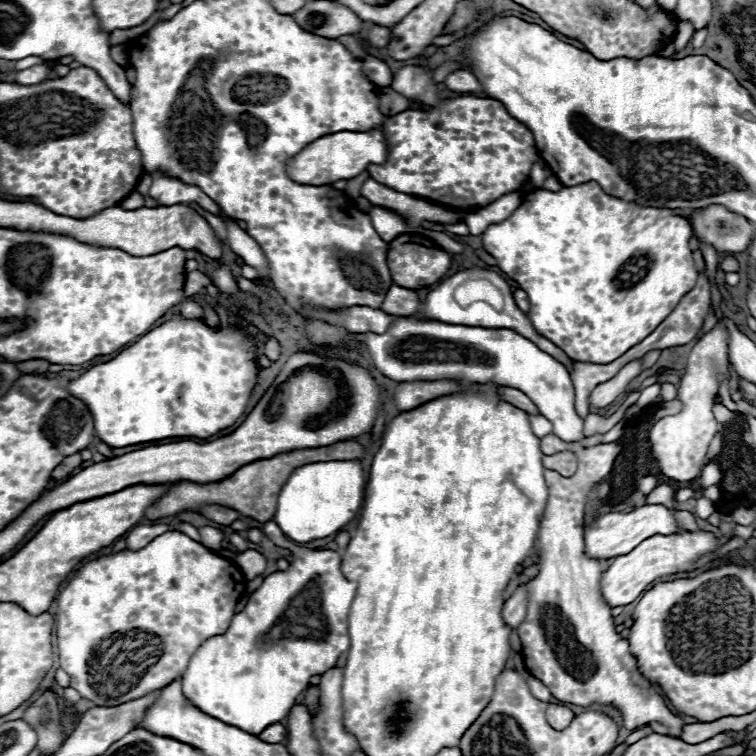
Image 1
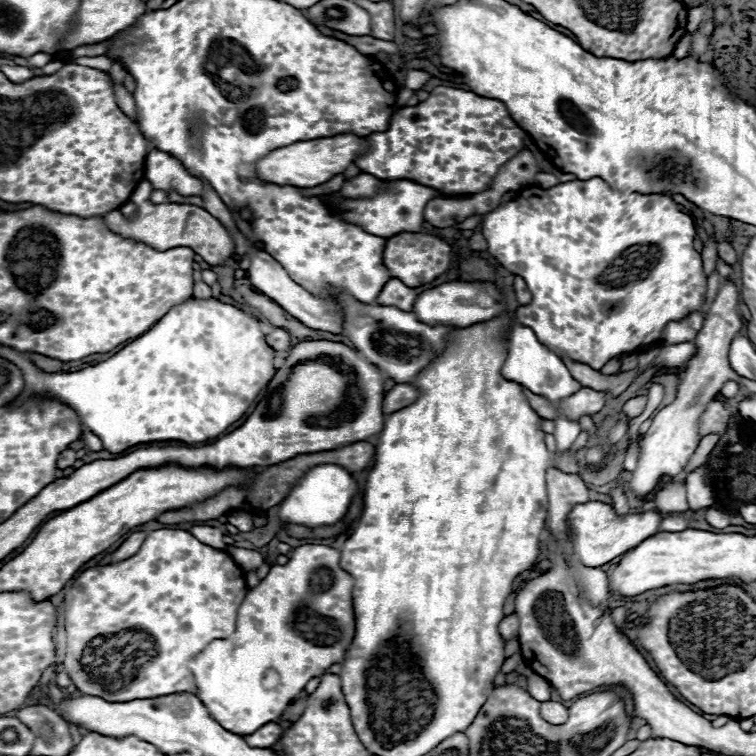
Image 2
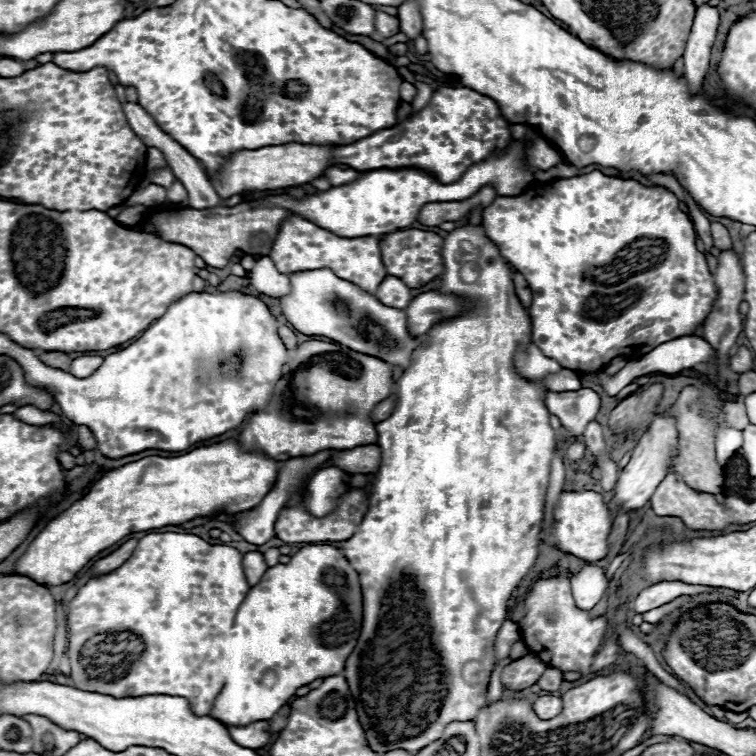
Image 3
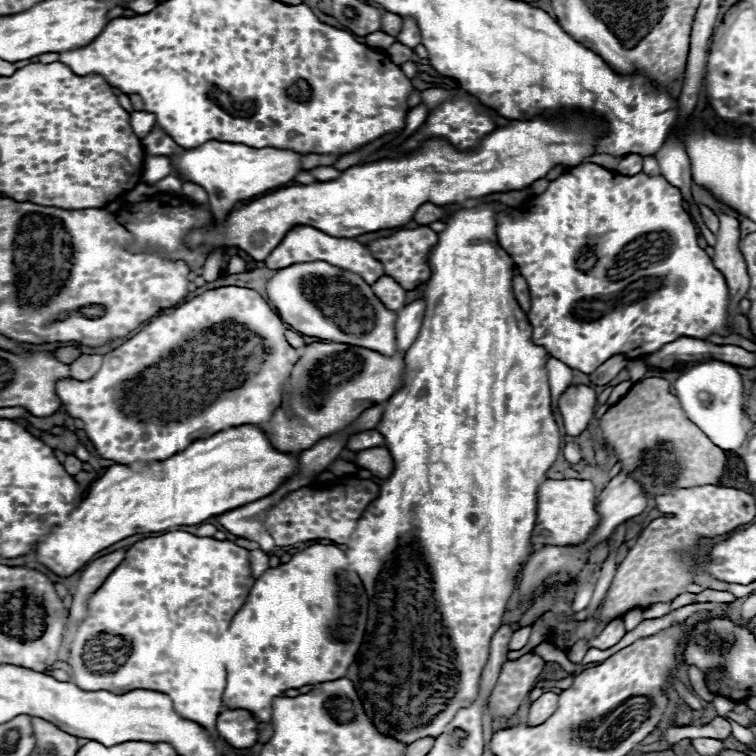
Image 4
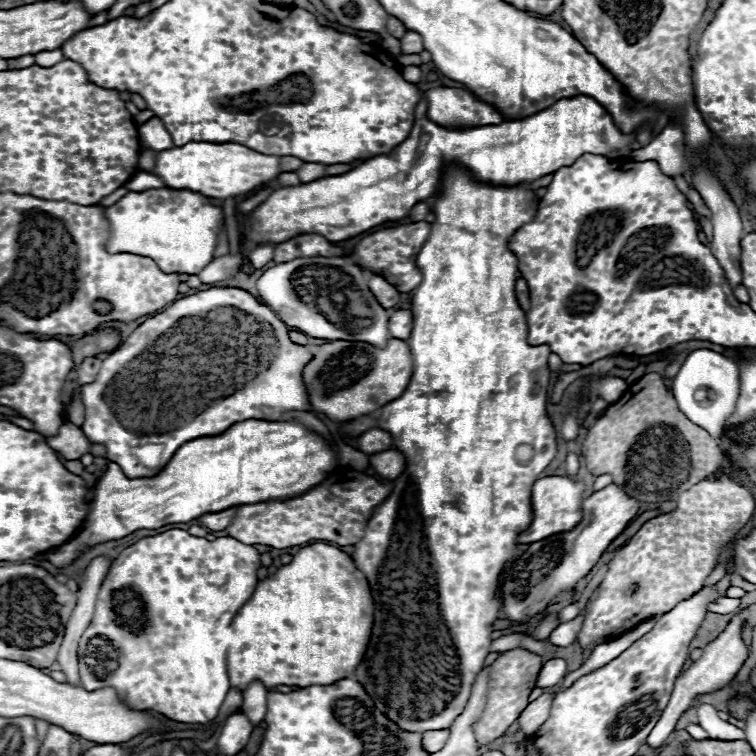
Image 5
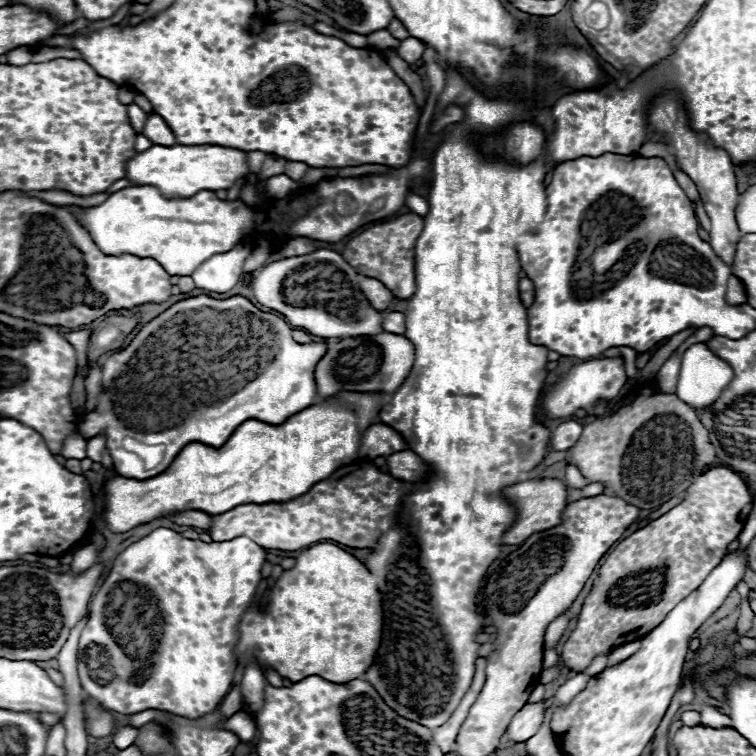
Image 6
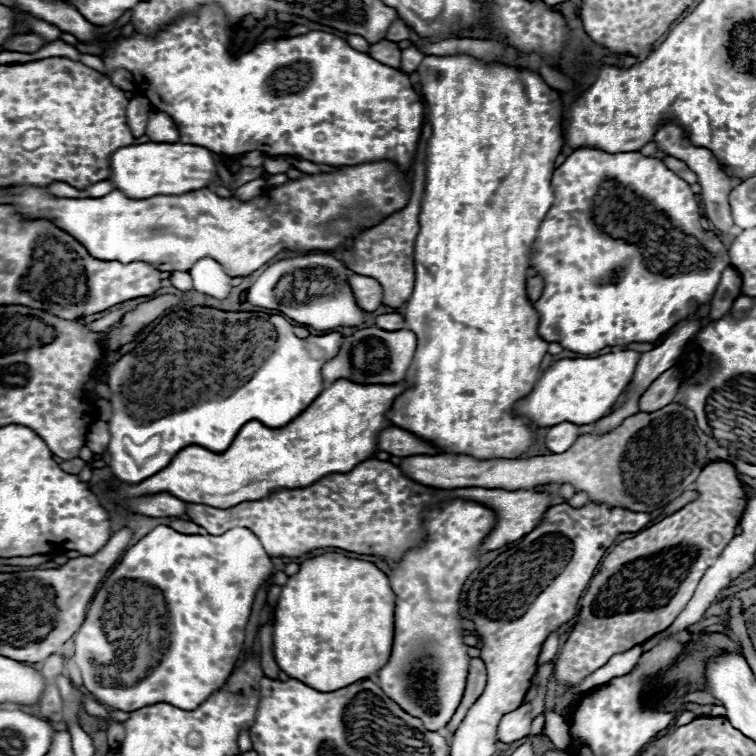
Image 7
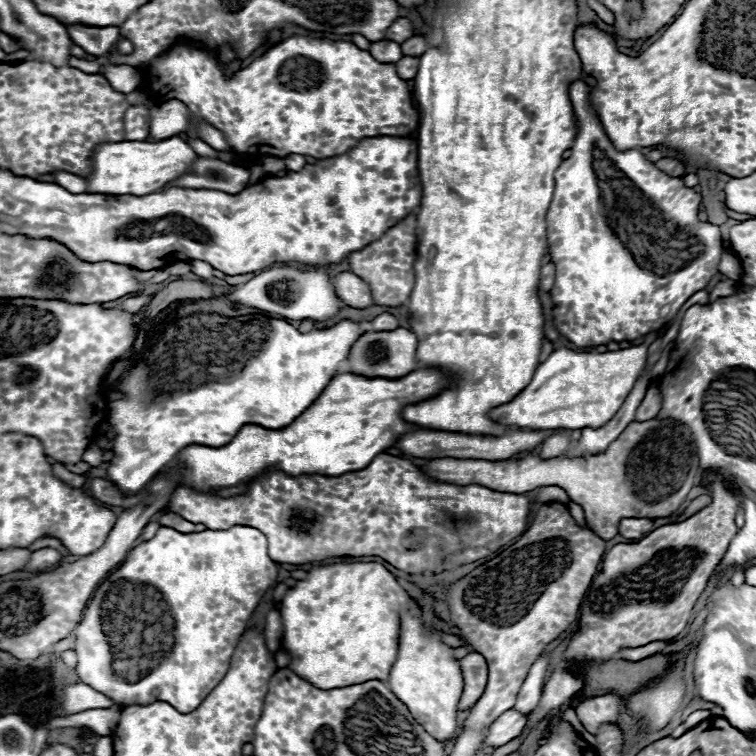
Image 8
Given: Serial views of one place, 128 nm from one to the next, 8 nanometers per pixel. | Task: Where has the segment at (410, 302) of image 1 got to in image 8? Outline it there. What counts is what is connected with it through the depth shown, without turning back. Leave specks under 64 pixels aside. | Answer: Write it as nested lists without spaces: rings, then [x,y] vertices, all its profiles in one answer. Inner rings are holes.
[[[342,272],[342,274],[338,274],[338,276],[334,278],[332,286],[334,286],[334,292],[338,294],[338,298],[340,298],[344,304],[352,306],[352,308],[368,308],[368,306],[374,304],[368,284],[366,284],[362,278],[354,276],[352,272]]]

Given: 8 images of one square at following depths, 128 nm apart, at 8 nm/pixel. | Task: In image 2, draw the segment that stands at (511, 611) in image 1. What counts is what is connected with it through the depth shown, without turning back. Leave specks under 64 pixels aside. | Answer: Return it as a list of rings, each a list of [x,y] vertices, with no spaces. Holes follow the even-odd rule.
[[[516,614],[506,616],[506,618],[500,622],[500,634],[502,634],[504,642],[508,642],[508,640],[512,640],[512,638],[518,636],[518,618],[516,618]]]

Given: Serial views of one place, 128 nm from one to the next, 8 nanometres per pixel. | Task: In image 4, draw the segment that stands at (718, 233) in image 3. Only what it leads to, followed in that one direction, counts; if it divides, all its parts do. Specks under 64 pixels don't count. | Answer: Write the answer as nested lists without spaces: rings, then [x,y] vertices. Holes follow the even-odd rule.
[[[700,204],[700,214],[702,214],[706,226],[716,234],[718,232],[718,218],[716,218],[716,214],[708,206],[702,206],[702,204]]]

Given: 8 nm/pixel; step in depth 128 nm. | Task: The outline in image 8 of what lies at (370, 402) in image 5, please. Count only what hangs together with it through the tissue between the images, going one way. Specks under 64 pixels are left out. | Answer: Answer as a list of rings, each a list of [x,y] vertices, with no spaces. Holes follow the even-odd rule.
[[[396,328],[394,332],[366,332],[356,340],[356,344],[350,350],[346,370],[362,376],[382,376],[382,378],[400,378],[408,372],[416,370],[416,334],[406,328]]]

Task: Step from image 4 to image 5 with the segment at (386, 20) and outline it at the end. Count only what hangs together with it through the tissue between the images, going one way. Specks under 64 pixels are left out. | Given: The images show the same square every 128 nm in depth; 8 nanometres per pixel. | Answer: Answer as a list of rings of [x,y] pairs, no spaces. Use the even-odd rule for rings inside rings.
[[[390,16],[388,18],[388,34],[390,36],[394,36],[394,38],[402,38],[404,34],[406,34],[406,28],[404,28],[404,24],[398,20],[398,18],[394,18],[394,16]]]

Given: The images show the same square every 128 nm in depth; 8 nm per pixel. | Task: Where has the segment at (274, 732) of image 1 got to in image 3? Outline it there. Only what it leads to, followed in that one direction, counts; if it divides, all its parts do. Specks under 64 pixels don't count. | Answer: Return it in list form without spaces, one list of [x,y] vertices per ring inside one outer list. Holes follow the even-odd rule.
[[[260,720],[260,722],[250,722],[246,726],[226,726],[232,740],[244,748],[262,748],[264,744],[268,744],[270,740],[270,732],[268,732],[268,722]]]

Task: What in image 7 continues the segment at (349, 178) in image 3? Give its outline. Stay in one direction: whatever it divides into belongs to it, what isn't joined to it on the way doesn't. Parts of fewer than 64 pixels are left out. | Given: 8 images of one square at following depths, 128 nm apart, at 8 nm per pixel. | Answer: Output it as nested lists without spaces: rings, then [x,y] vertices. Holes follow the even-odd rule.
[[[266,158],[264,160],[264,170],[268,174],[284,174],[288,168],[292,168],[292,164],[286,158]]]

